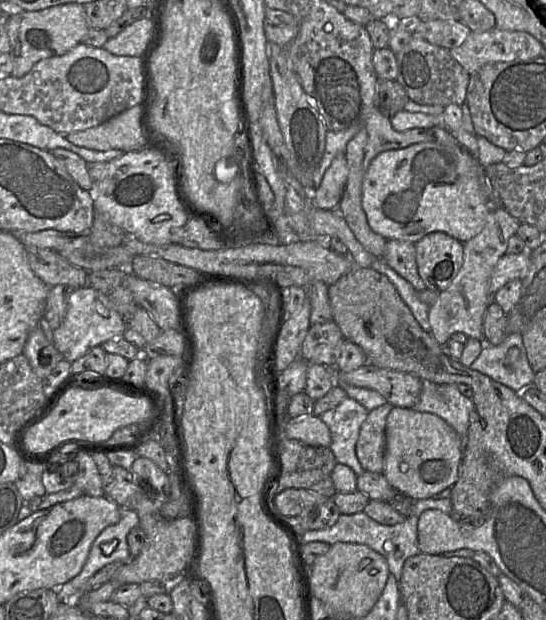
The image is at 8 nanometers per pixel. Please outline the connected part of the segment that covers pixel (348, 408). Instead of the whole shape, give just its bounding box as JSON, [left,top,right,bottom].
[319,397,368,476]

